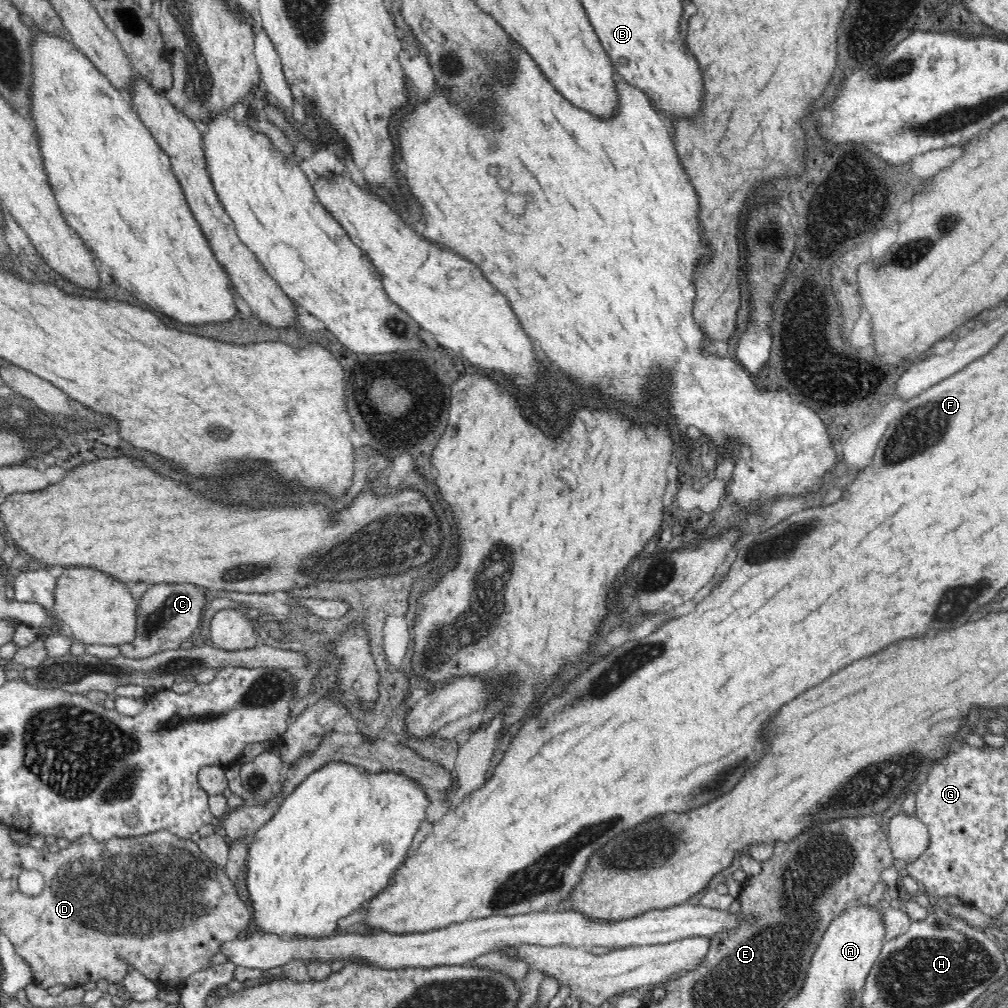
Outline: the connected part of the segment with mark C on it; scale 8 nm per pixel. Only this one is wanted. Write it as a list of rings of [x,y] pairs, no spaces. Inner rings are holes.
[[[153,584],[137,600],[136,638],[119,644],[122,656],[145,659],[166,650],[178,650],[180,644],[192,640],[202,628],[202,616],[207,600],[204,588],[194,584]]]

